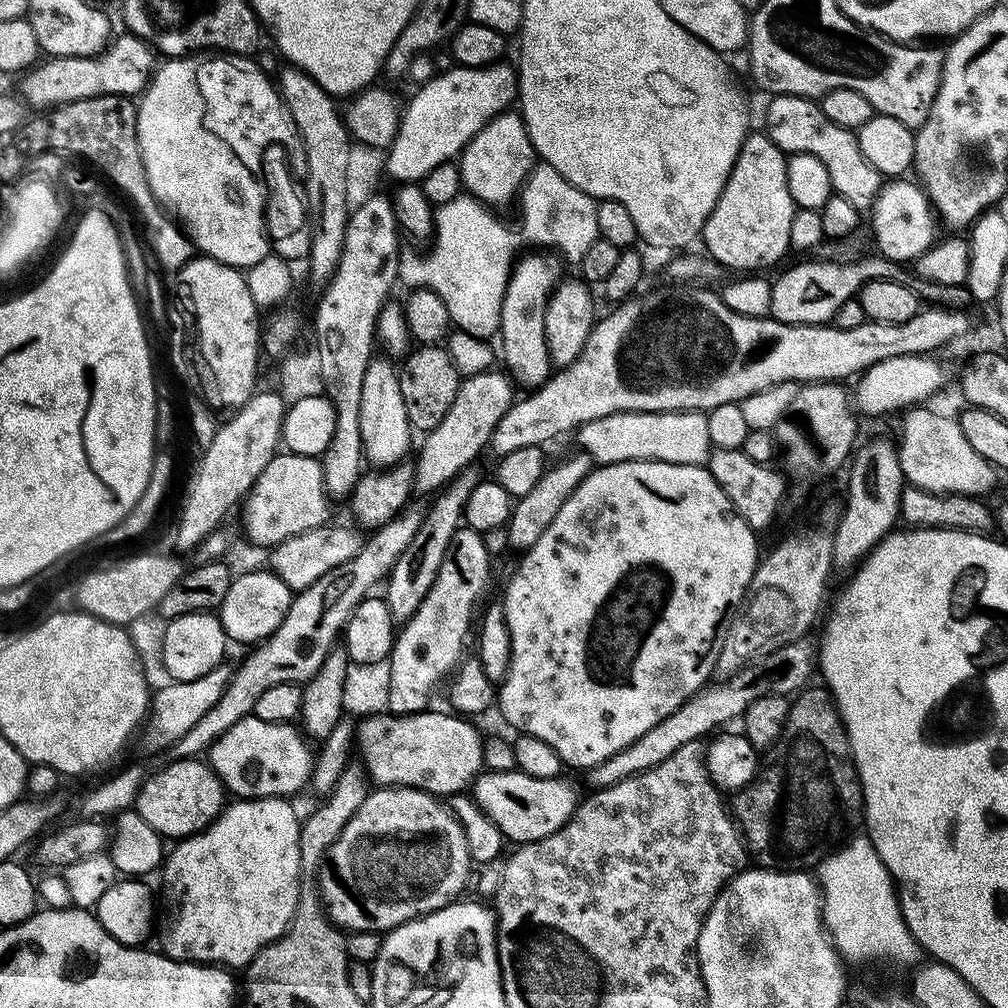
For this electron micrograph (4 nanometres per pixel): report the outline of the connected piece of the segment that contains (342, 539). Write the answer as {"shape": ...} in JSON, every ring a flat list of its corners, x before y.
{"shape":[[329,522,314,530,302,530,302,534,294,534,272,545,267,553,267,567,278,578,282,578,282,582,286,582,286,586,294,594,306,590,314,586,314,582,322,578,322,574,330,574,334,566,342,566,342,562,350,562,350,558,358,554,362,536,359,536,361,533,355,527,352,528,343,528,340,524]]}

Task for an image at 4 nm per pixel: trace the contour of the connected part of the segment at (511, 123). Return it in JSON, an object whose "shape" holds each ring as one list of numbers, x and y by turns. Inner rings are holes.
{"shape":[[512,110,502,112,466,145,458,157,463,191,489,206,508,204,511,200,513,203,537,160,524,119]]}

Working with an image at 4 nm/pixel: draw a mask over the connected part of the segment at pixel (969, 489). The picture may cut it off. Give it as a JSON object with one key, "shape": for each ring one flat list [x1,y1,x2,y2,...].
{"shape":[[913,406,903,413,904,421,900,424,900,440,898,451,900,465,904,471,904,479,911,487,920,488,923,492,934,492,949,496,957,492,963,496,987,497,987,492,995,486,996,480,992,477,994,465,989,462,974,446,970,444,966,434,962,434,959,419,943,416,940,412,931,412,928,406]]}

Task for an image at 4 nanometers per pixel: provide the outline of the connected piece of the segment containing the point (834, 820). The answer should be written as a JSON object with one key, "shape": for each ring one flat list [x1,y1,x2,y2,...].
{"shape":[[809,686,791,701,788,718,784,723,784,748,777,747,772,764,766,765,765,768,763,765,756,779,734,796,734,816,746,841,746,847,749,853,760,852,759,863,765,868,785,872,815,869,830,855,828,828,832,828,833,845,840,846,853,834,859,833,856,831,859,828,861,831,866,824,864,791,860,789,860,776,856,773,856,764,852,761,848,731,844,728,840,709,836,707,831,692,827,687,819,687]]}

